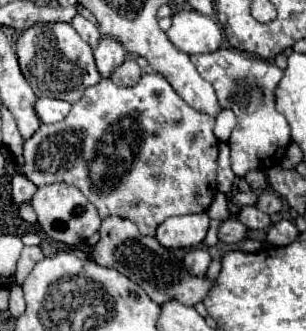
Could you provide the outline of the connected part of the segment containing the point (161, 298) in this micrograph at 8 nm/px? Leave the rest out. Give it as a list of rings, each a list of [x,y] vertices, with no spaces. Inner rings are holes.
[[[106,217],[102,219],[100,227],[100,241],[92,247],[92,257],[96,263],[104,267],[112,267],[124,273],[128,279],[136,281],[152,301],[164,305],[166,301],[180,301],[186,307],[194,307],[196,303],[204,301],[204,297],[214,289],[216,279],[208,279],[206,275],[196,277],[184,269],[184,263],[174,255],[174,251],[162,247],[156,237],[140,235],[138,227],[122,217]]]

